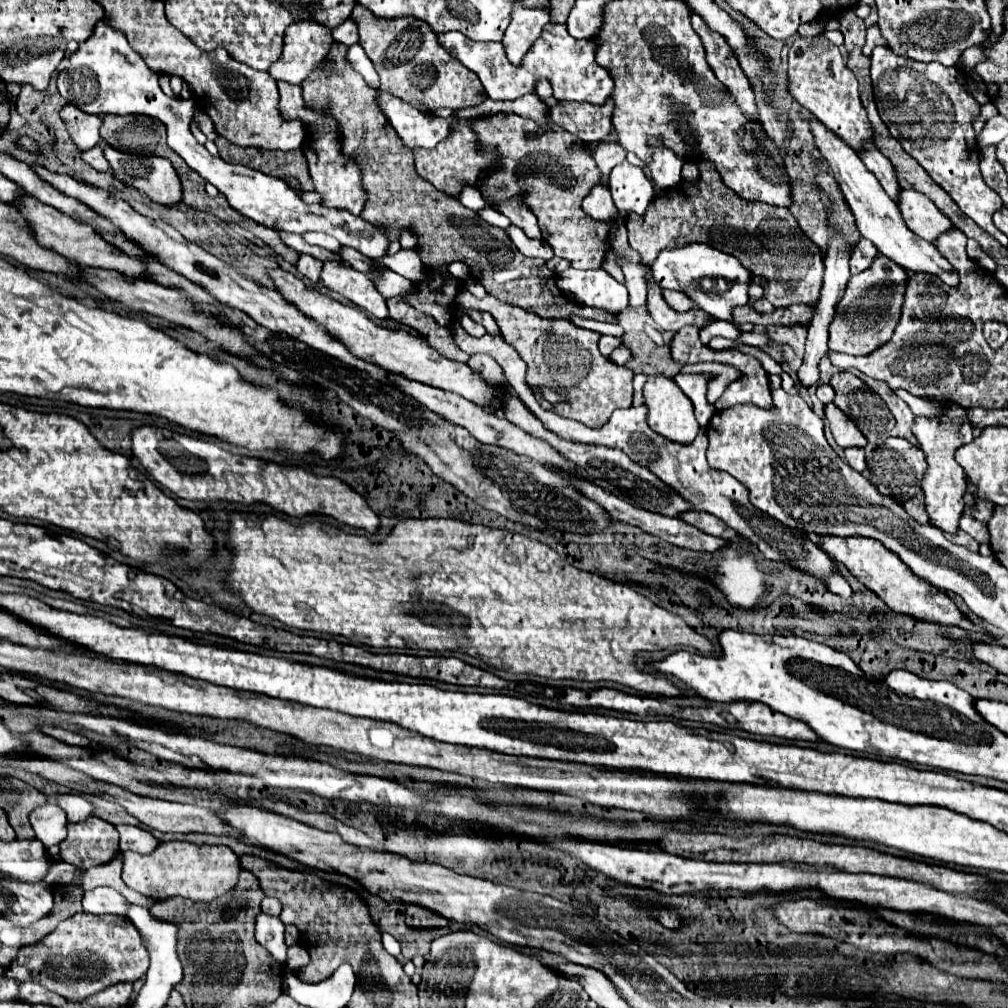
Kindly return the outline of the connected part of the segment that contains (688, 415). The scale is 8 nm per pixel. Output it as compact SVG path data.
M651 375L643 387L645 405L649 409L649 427L675 441L675 443L691 443L701 425L693 415L693 403L677 391L677 383L665 375Z

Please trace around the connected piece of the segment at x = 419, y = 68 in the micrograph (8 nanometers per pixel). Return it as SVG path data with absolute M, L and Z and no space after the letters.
M359 3L355 5L351 17L359 27L359 45L365 49L381 77L381 91L389 91L425 113L433 113L439 107L473 107L487 97L485 91L481 95L481 81L477 75L453 59L441 43L437 43L437 33L425 21L411 19L407 15L397 19L381 19Z

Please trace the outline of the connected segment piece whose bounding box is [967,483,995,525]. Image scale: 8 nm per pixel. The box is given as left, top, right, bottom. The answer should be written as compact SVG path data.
M971 483L967 485L967 489L969 489L969 493L973 495L973 511L971 511L973 519L977 519L977 521L981 521L983 525L987 525L987 521L991 519L991 515L993 515L993 511L995 511L995 503L983 501L983 499L977 495L977 489L975 489Z

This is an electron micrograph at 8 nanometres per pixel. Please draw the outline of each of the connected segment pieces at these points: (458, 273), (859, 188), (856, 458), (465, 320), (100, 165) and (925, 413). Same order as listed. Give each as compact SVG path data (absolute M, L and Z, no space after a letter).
M459 261L453 262L448 266L448 271L457 279L461 281L467 280L469 277L471 277L471 273L469 271L469 267L465 265L464 263L461 263Z
M811 117L809 125L811 125L813 139L815 139L815 147L821 151L821 155L829 163L831 173L837 179L837 183L855 215L859 233L865 239L873 241L875 247L879 249L879 253L883 253L891 261L899 263L901 267L905 267L909 271L937 275L937 279L941 279L945 285L957 287L957 283L959 283L957 271L953 271L951 263L945 263L945 259L941 259L941 253L935 249L933 243L929 243L925 239L917 239L917 235L913 235L913 231L909 231L905 227L905 221L901 217L901 211L897 209L897 203L893 203L893 199L889 199L889 195L885 195L883 187L877 183L875 175L871 171L867 171L867 167L861 163L859 155L849 145L845 145L843 139L839 139L837 135L833 135L833 131L829 131L823 123L819 123L819 119Z
M851 447L845 449L845 461L855 469L855 471L863 471L865 469L865 453L859 447Z
M463 315L463 317L459 317L459 323L461 323L461 327L471 335L471 337L481 337L481 335L485 335L487 331L485 331L485 327L481 327L479 323L475 323L471 317L467 317L467 315Z
M99 145L93 147L93 149L89 149L89 151L83 151L81 157L83 157L83 161L87 161L97 171L107 171L109 169L109 163L107 163L107 159L103 155L103 149Z
M897 389L897 391L893 391L893 393L895 393L897 397L901 397L901 399L911 407L911 411L913 411L915 415L919 415L919 417L937 417L937 415L941 415L941 409L947 407L947 405L933 405L933 401L915 397L915 395L911 395L911 393L903 391L903 389Z

